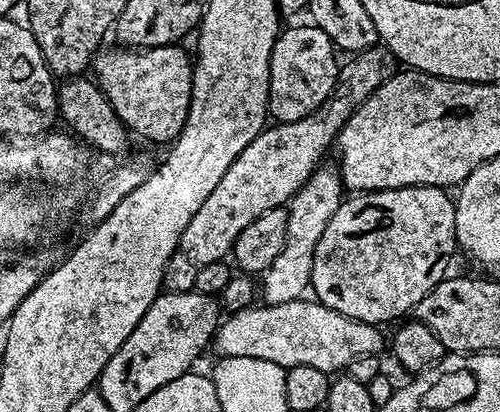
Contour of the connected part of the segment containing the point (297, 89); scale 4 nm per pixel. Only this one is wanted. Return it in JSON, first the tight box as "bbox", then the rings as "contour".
{"bbox":[269,23,337,122],"contour":[[[306,23],[280,33],[269,64],[269,113],[283,122],[301,120],[315,112],[337,83],[336,56],[333,40],[318,25]]]}

